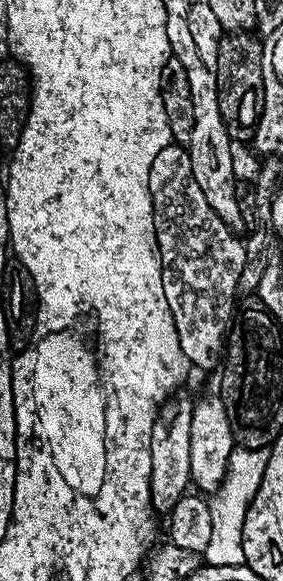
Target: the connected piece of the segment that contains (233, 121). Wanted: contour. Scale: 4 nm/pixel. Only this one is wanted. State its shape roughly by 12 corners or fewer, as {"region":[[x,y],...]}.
{"region":[[223,34],[217,97],[232,141],[262,117],[262,39]]}

